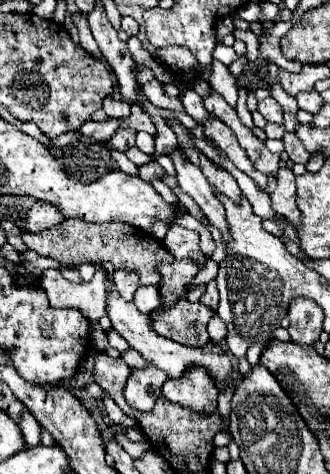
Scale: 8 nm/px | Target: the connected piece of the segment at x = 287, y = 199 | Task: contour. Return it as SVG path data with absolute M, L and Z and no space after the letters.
M280 168L278 186L270 198L272 208L278 214L284 214L294 226L300 226L300 210L296 206L296 180L290 168Z

